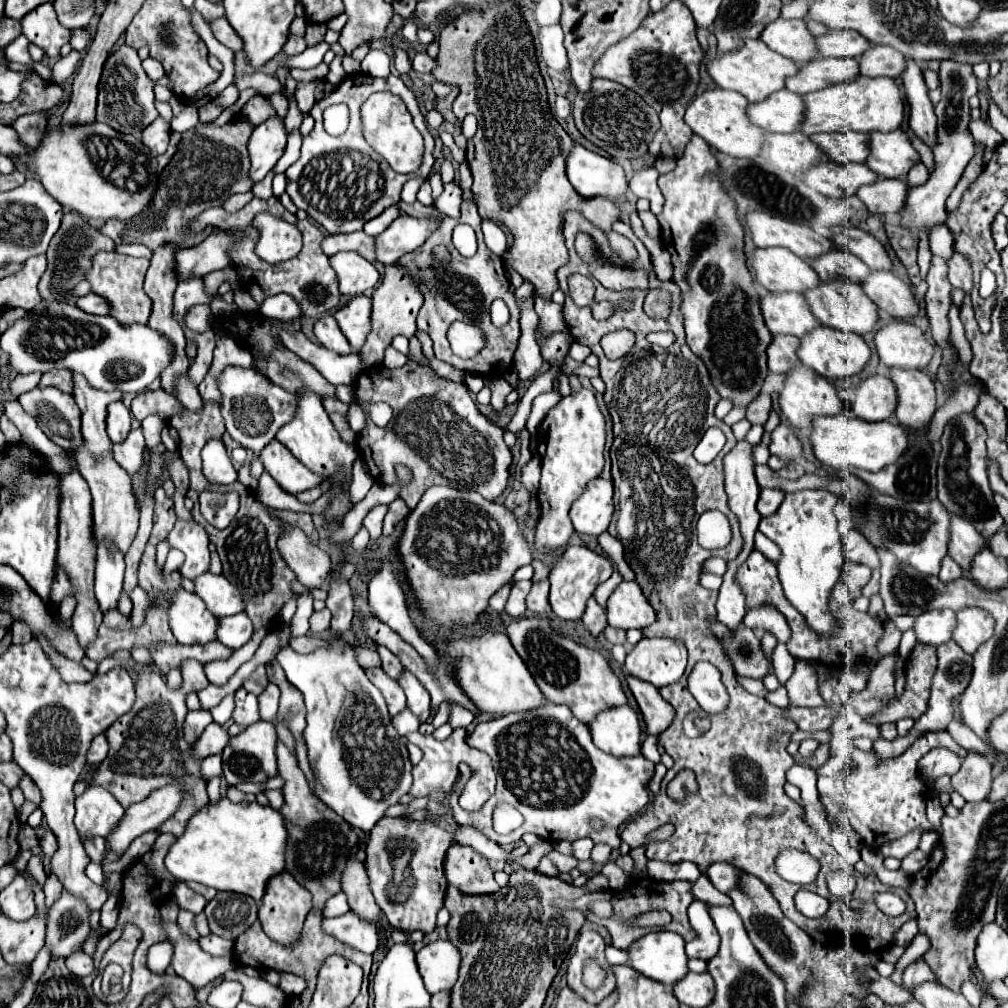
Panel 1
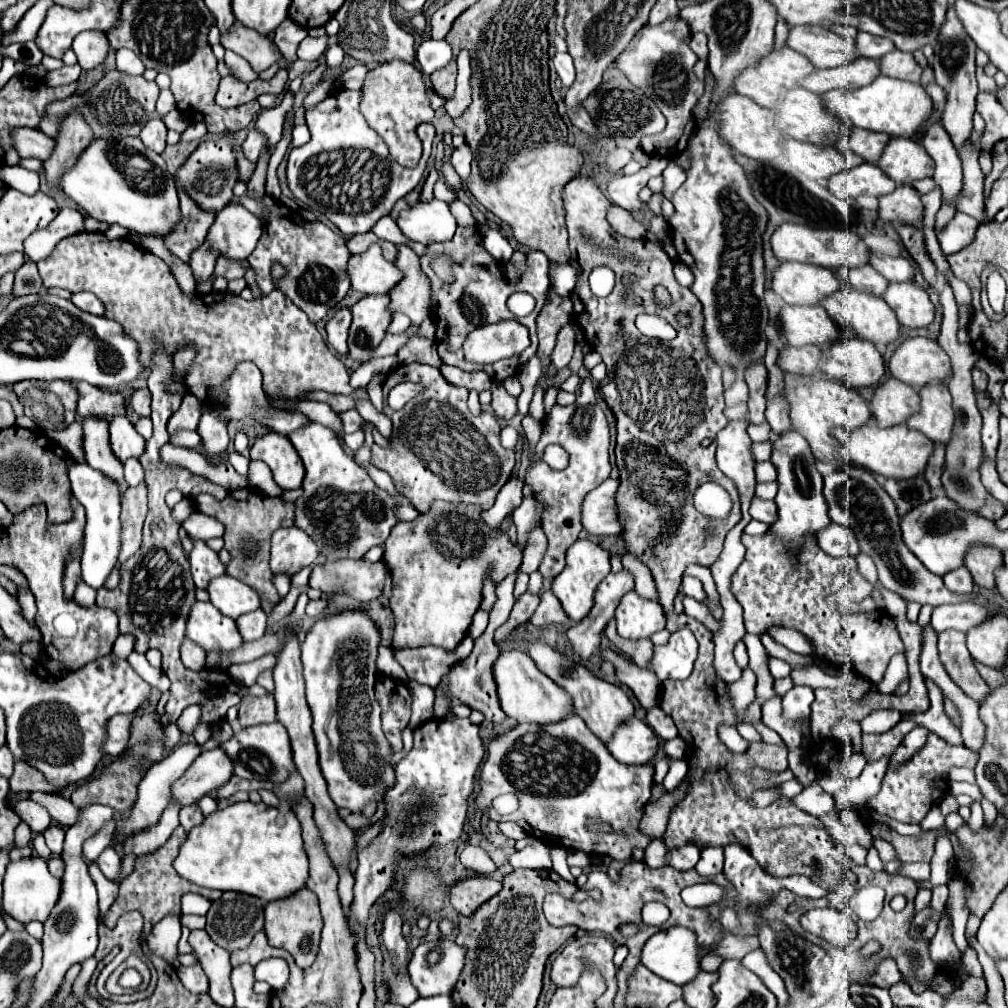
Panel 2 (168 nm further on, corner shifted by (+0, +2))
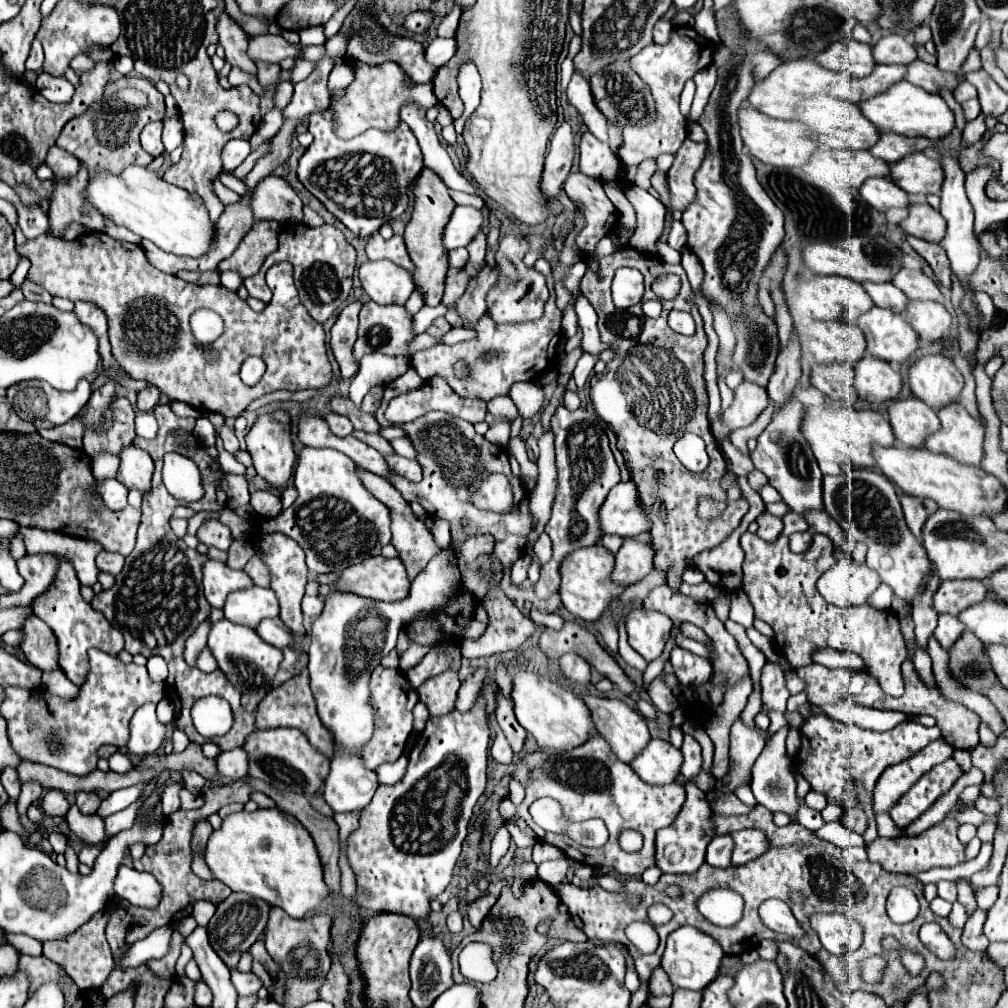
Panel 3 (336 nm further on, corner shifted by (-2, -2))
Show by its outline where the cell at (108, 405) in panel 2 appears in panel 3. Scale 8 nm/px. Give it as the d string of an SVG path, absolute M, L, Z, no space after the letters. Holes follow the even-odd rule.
M116 397L110 403L112 425L108 429L84 429L84 451L96 455L98 451L108 451L118 455L118 451L130 445L136 437L134 433L134 409L126 397Z

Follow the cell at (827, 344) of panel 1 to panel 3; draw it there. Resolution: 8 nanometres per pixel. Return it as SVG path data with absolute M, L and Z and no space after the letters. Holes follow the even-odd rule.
M868 353L864 359L860 359L860 363L854 365L854 371L854 387L858 391L858 397L868 403L894 399L902 389L900 373L888 361L882 361Z

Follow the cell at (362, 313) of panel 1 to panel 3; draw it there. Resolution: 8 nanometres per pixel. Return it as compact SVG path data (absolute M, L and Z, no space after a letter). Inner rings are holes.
M368 301L362 305L362 311L360 311L360 327L358 327L358 339L354 343L354 357L360 363L360 359L368 353L406 355L408 343L412 339L414 339L412 317L408 317L402 305L378 305L374 301Z

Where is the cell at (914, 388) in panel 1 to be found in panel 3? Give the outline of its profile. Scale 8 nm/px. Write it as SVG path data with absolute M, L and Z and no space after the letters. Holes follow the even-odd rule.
M950 403L938 411L940 429L926 437L924 447L960 459L968 465L978 465L984 449L984 427L980 427L960 403Z

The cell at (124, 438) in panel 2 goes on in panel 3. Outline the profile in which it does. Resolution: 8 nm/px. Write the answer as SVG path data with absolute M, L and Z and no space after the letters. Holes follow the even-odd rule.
M128 445L120 451L120 469L116 479L126 487L148 491L152 471L154 471L154 463L144 449L138 449L136 445Z

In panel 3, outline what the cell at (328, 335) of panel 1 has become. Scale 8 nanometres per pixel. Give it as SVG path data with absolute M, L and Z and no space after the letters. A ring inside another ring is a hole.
M354 301L350 305L346 305L334 327L332 327L332 339L330 339L330 347L332 353L340 365L340 373L342 377L354 377L358 371L358 363L352 357L352 345L356 341L356 329L358 329L358 313L360 313L362 303Z

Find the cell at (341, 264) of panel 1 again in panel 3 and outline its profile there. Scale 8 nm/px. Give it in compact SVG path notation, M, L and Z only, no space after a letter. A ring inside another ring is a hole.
M366 261L360 265L360 283L364 287L364 291L370 295L372 301L380 303L380 305L392 305L392 303L398 303L398 305L404 305L406 299L412 295L414 291L414 279L412 279L412 273L404 271L402 267L396 267L392 261Z

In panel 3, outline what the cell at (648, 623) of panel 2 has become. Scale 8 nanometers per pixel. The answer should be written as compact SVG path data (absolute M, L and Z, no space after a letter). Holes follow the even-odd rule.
M634 609L626 615L628 643L646 661L654 661L662 655L664 645L670 637L672 621L668 615L660 615L648 609Z

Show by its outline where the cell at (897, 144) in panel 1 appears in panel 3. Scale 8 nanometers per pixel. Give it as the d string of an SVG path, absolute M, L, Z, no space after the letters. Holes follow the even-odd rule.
M910 153L890 165L890 179L908 195L938 193L944 173L940 161L926 153Z

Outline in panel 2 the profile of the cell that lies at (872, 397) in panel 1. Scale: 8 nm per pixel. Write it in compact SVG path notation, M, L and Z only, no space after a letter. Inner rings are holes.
M890 377L876 389L872 399L872 417L878 427L896 427L920 411L918 391Z

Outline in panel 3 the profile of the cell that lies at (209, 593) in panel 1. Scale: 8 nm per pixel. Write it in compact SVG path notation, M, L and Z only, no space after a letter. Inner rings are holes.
M248 587L228 595L224 603L224 617L232 623L256 627L260 619L278 617L278 599L272 589Z

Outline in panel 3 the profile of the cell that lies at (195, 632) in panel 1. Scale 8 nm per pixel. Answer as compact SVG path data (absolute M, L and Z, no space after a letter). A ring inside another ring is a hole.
M220 619L210 625L208 649L212 651L214 659L218 661L218 667L224 671L230 683L242 693L250 693L250 703L246 711L254 711L256 703L272 689L272 679L282 661L282 651L260 641L254 629L248 629L244 625L234 625L228 619Z

